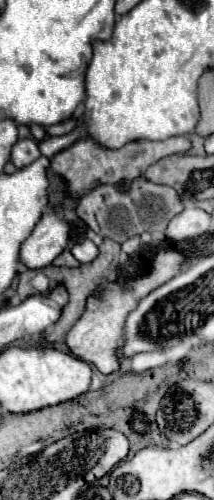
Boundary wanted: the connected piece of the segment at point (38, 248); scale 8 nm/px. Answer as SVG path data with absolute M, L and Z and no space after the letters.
M50 209L36 223L32 235L20 245L20 261L28 269L48 267L68 245L70 225L60 209Z

